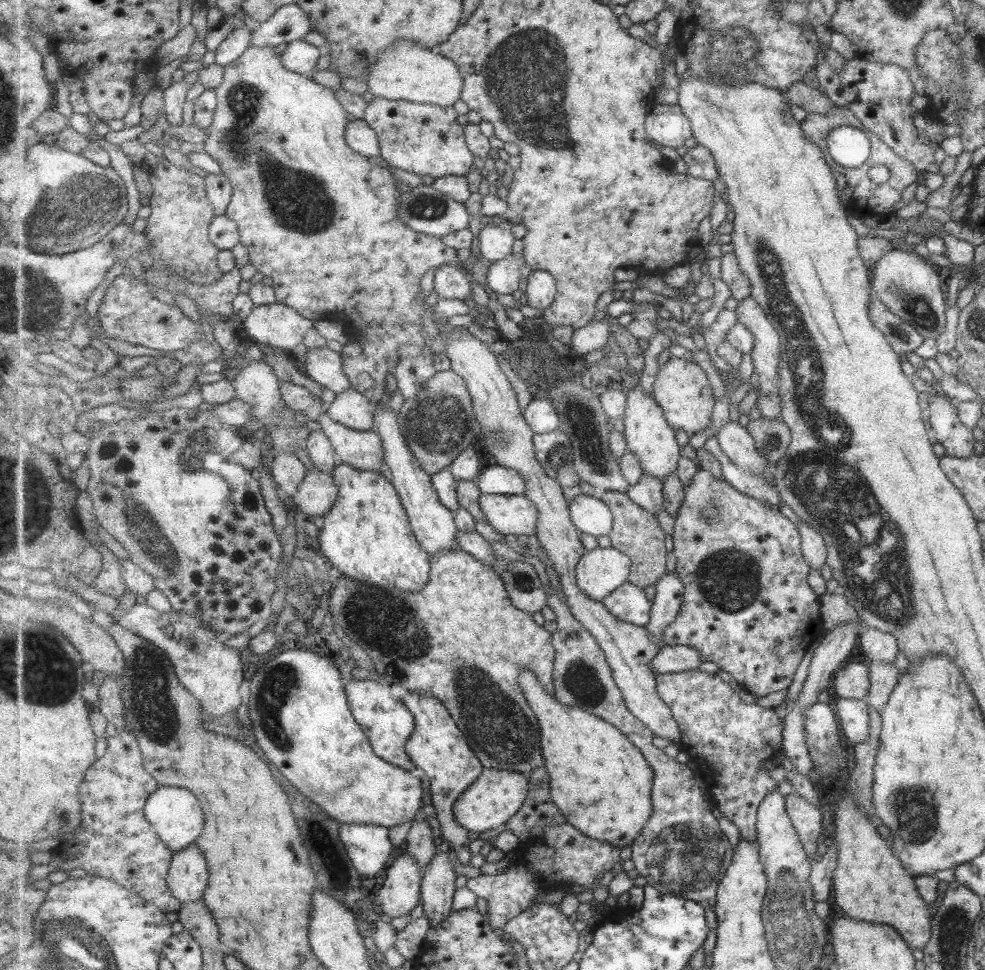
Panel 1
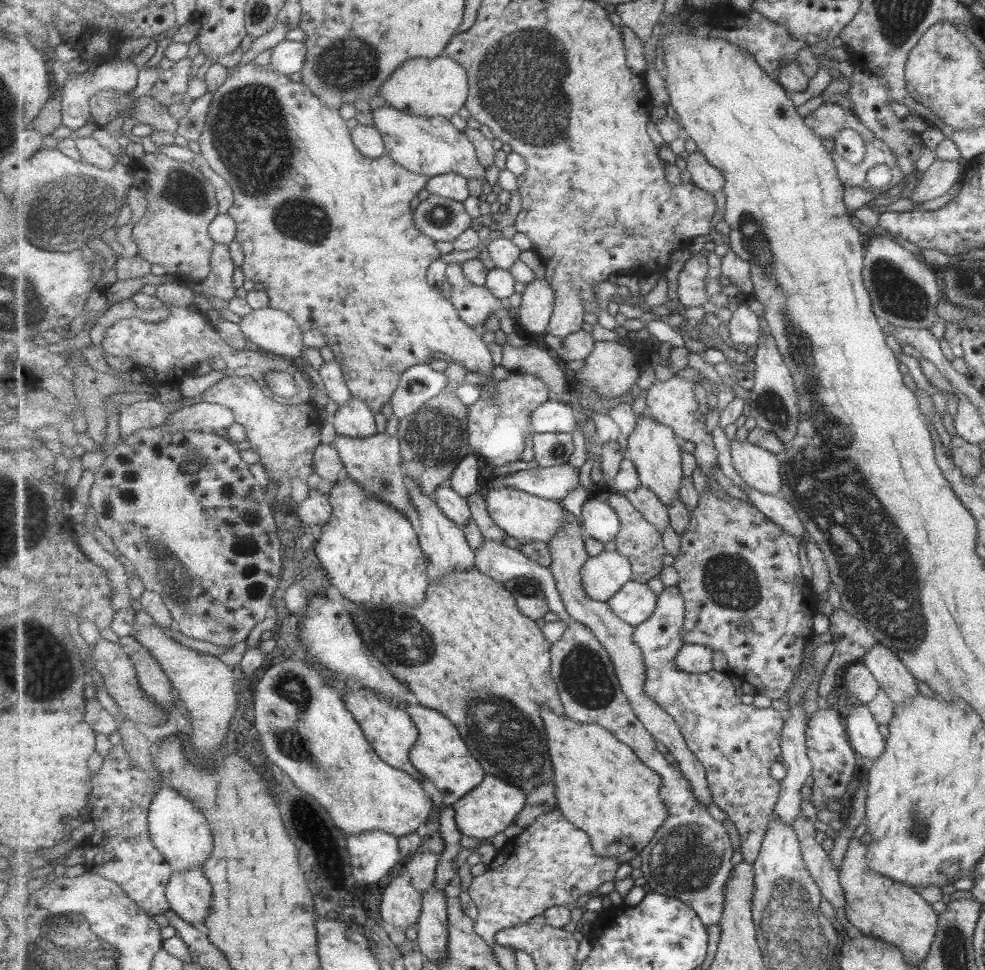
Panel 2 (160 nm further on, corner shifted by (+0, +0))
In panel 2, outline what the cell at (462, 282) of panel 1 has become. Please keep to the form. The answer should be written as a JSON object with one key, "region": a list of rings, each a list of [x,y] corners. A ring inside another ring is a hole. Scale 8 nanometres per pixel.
{"region":[[[449,263],[446,275],[453,286],[450,299],[471,327],[485,324],[491,314],[496,314],[498,319],[509,316],[516,321],[518,310],[513,310],[506,300],[497,298],[486,286],[473,284],[463,272],[461,263]]]}

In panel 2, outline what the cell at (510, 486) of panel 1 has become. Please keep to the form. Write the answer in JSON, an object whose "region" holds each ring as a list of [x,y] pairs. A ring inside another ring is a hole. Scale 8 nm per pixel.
{"region":[[[568,463],[547,468],[538,466],[509,473],[499,479],[502,479],[505,487],[521,489],[529,494],[554,501],[567,498],[573,490],[581,486],[579,469]]]}

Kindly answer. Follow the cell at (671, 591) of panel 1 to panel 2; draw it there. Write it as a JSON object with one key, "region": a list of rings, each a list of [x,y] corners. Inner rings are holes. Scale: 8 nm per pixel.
{"region":[[[676,585],[664,588],[653,617],[635,627],[635,643],[647,662],[646,694],[678,723],[686,743],[706,766],[714,803],[737,828],[743,860],[753,865],[782,793],[782,781],[771,776],[771,766],[782,754],[787,714],[743,704],[739,690],[723,671],[691,674],[675,665],[675,657],[686,644],[682,635],[685,622],[686,599]]]}

